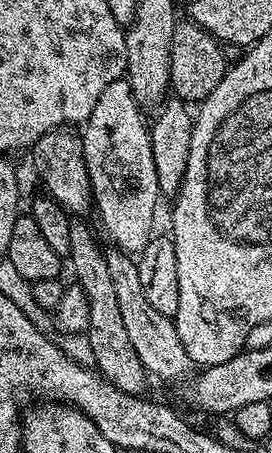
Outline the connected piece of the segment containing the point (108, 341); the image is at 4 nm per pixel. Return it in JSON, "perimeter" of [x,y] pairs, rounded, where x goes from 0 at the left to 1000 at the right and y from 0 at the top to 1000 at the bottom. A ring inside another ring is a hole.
{"perimeter":[[[316,488],[261,490],[257,503],[265,532],[250,581],[254,587],[257,581],[272,587],[268,614],[309,638],[309,656],[324,656],[324,746],[331,746],[331,775],[346,781],[342,808],[375,834],[426,850],[426,859],[463,863],[474,872],[533,874],[544,826],[500,784],[467,728],[456,726],[438,667],[426,664],[423,634],[412,631],[379,547],[360,547],[360,536],[331,514],[331,501]]]}

